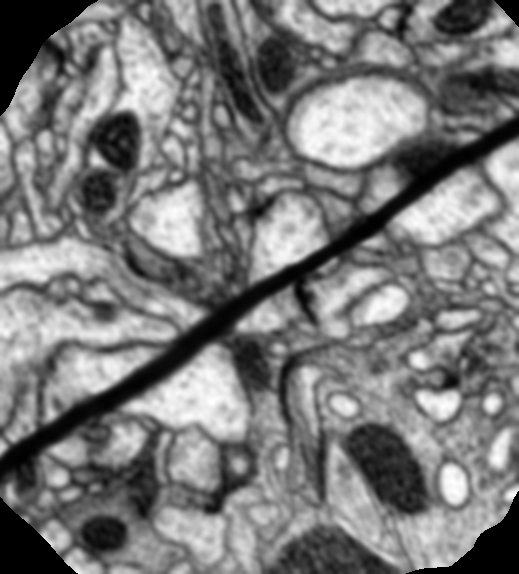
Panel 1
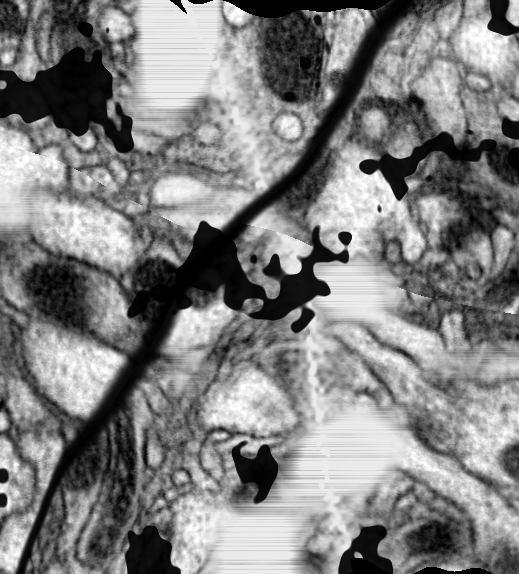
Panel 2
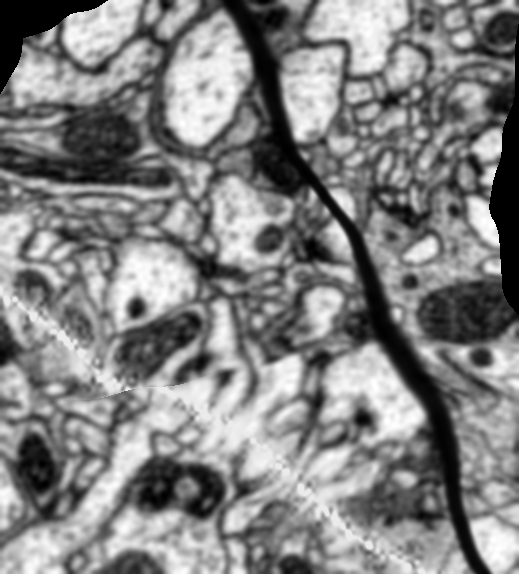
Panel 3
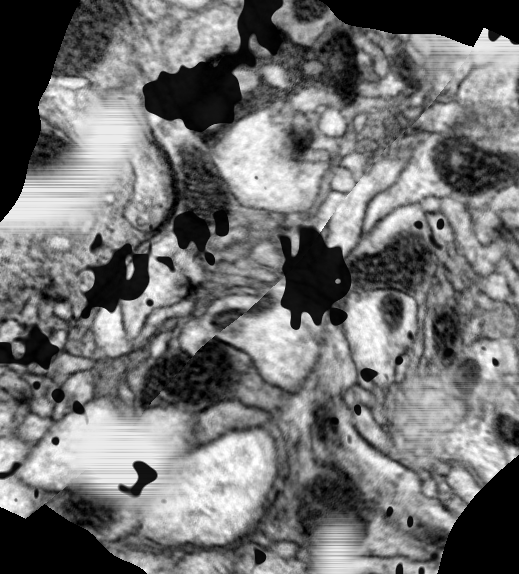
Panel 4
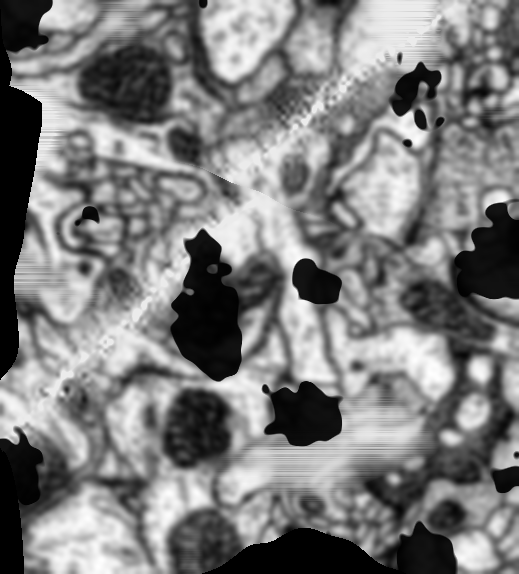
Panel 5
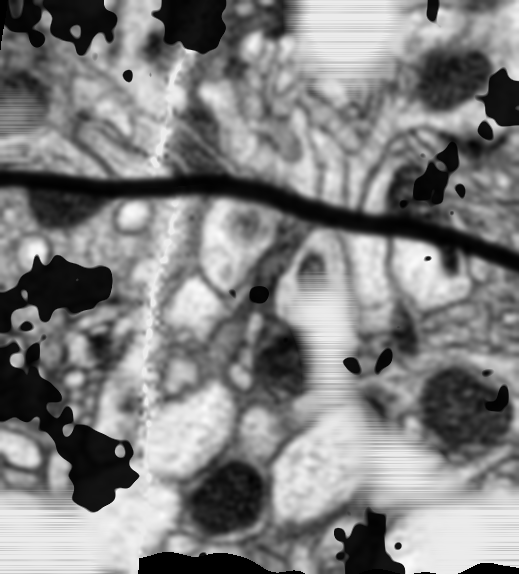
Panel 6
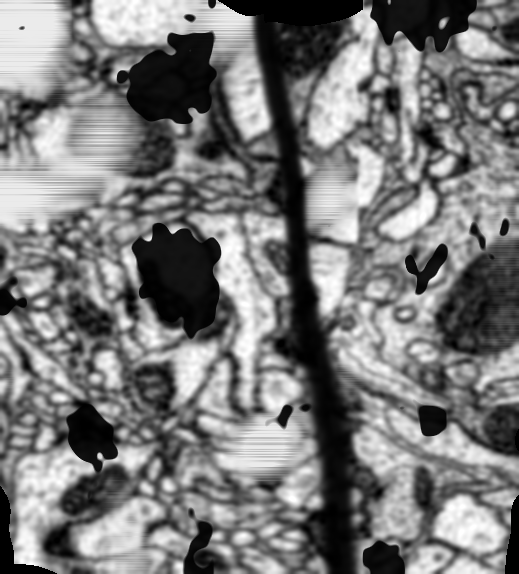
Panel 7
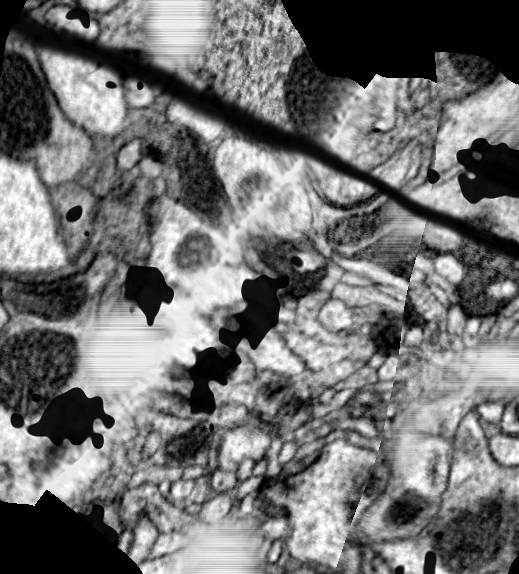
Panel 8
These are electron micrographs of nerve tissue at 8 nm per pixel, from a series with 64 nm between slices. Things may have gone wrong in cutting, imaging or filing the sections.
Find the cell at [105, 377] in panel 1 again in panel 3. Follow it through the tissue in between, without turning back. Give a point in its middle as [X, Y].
[281, 372]

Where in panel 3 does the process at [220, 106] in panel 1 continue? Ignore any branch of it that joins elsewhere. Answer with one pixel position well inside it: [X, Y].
[104, 204]

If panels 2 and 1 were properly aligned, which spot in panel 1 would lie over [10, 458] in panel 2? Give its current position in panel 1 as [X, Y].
[351, 6]

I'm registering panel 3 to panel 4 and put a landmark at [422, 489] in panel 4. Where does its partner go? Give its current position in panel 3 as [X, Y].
[21, 185]

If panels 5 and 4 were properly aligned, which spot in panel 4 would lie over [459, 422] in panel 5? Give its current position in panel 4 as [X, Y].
[258, 83]

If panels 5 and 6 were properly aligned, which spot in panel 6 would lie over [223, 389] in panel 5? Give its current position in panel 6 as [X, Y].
[406, 116]

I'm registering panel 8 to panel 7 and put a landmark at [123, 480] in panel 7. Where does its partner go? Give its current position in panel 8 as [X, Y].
[364, 464]

